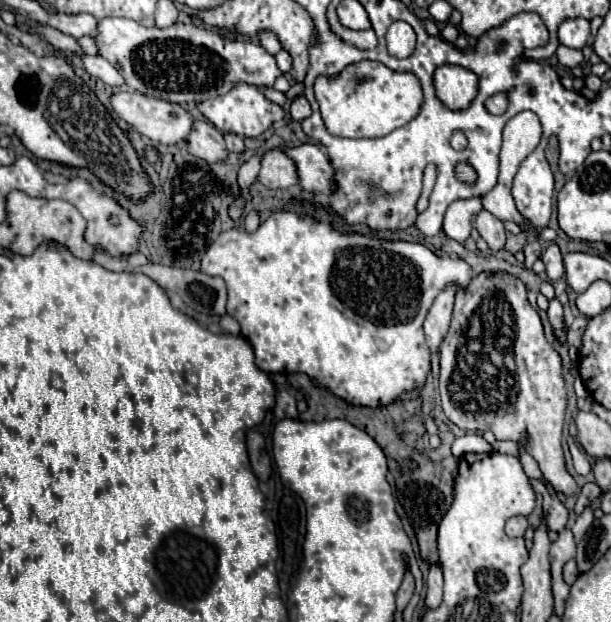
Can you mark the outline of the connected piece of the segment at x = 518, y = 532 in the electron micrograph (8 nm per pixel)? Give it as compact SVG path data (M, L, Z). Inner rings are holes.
M515 516L515 518L509 518L507 520L507 526L505 526L505 532L509 538L523 538L525 530L527 530L527 518L525 516Z

